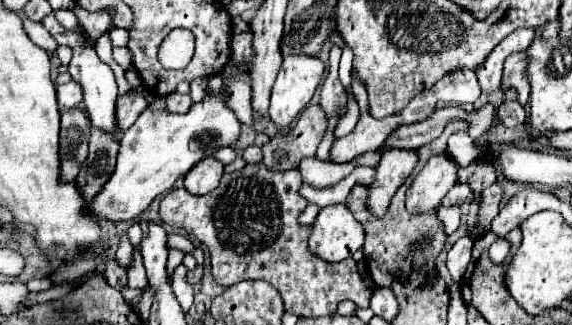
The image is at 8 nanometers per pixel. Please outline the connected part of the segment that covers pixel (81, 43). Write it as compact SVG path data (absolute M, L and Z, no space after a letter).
M45 16L43 18L43 26L49 30L49 34L57 40L57 44L65 44L65 46L71 46L73 48L73 60L69 64L69 74L71 78L81 84L81 90L83 90L83 106L85 110L89 112L89 118L93 122L95 128L101 128L103 132L109 132L113 136L117 136L117 122L115 122L115 106L117 106L117 84L115 84L115 76L113 76L113 70L103 64L95 50L93 50L93 44L89 44L85 38L83 38L83 28L75 30L75 32L69 32L65 30L57 20L55 16Z

